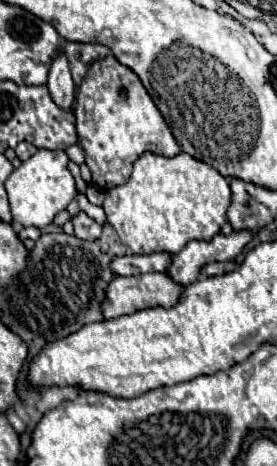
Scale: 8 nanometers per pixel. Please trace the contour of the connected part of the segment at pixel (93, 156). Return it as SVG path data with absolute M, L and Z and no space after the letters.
M107 55L89 67L81 87L77 89L75 103L77 145L85 151L85 163L93 175L91 183L101 191L123 185L131 175L133 163L147 151L163 157L175 157L181 153L181 147L141 85L141 79L113 55Z

